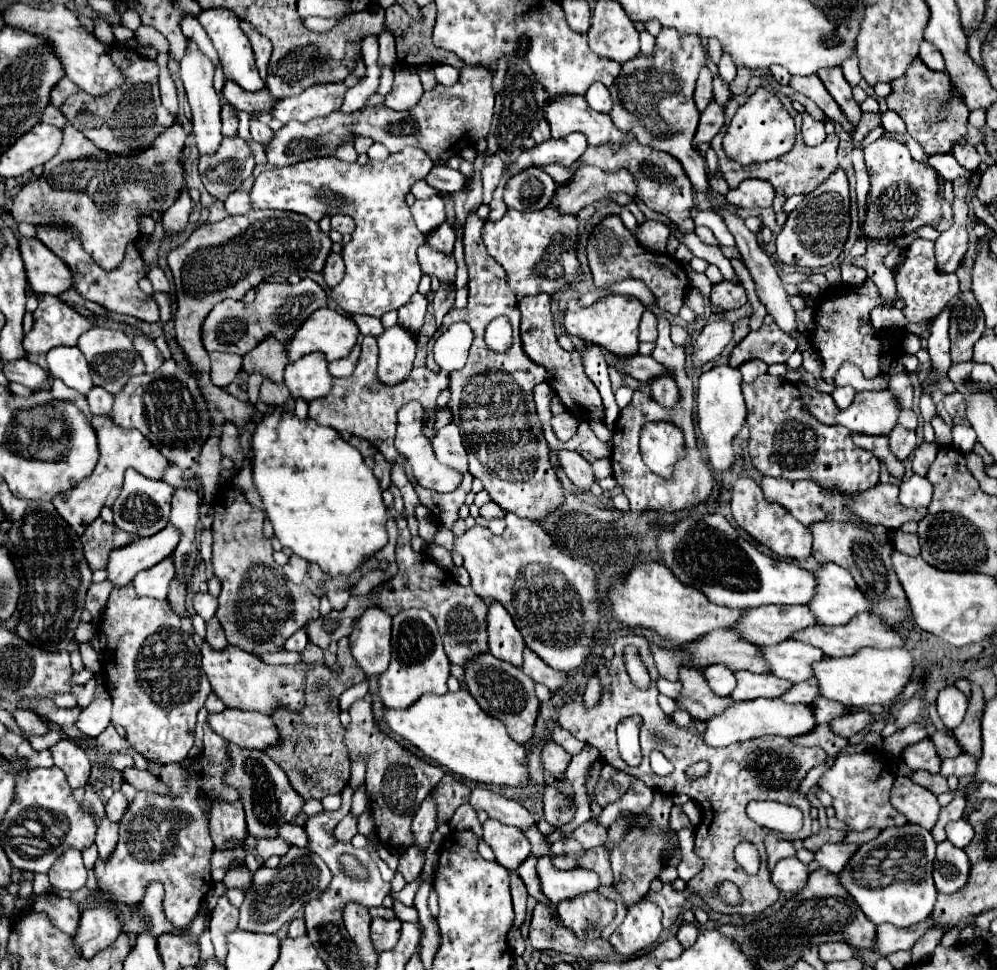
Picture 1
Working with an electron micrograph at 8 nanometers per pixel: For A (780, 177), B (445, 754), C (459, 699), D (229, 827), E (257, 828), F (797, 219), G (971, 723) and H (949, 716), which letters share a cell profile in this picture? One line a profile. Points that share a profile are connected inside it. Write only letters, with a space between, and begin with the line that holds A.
A
B C
D
E
F
G
H

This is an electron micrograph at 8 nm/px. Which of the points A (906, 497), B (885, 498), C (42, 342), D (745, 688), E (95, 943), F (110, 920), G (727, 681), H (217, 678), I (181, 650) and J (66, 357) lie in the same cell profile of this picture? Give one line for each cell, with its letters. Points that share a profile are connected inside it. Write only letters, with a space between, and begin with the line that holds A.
A
B
C
D
E F
G
H
I
J

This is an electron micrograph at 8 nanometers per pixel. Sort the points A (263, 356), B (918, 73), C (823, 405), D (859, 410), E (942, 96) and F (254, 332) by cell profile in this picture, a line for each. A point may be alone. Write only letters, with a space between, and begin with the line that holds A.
A
B E
C
D
F

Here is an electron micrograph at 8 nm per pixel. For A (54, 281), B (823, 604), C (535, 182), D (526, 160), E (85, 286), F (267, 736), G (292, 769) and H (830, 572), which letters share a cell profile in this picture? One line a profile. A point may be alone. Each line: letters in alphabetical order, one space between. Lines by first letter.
A
B H
C
D
E
F
G

